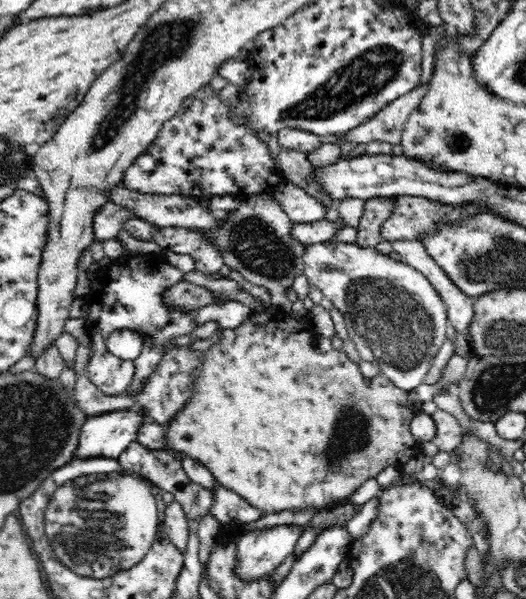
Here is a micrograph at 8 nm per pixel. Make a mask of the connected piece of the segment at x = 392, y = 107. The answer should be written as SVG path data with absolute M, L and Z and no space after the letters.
M429 81L420 83L418 87L406 95L389 103L366 123L340 135L334 143L338 144L339 147L346 145L346 143L351 143L356 147L358 144L367 144L370 141L401 143L402 131L404 124L408 121L409 113L417 109L417 105L425 96L428 86Z

